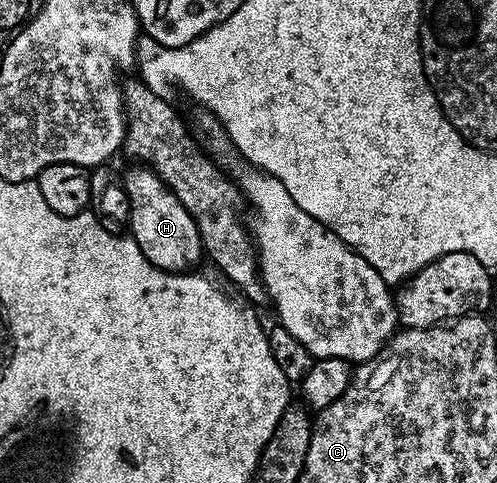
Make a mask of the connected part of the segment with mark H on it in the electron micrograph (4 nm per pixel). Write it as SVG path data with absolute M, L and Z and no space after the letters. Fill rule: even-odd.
M131 167L128 173L122 174L125 195L129 195L129 236L139 244L145 259L153 263L158 269L166 273L186 273L194 270L200 260L204 260L203 240L197 231L197 223L193 223L193 215L181 207L181 199L171 190L167 184L159 178L152 169L146 167Z

